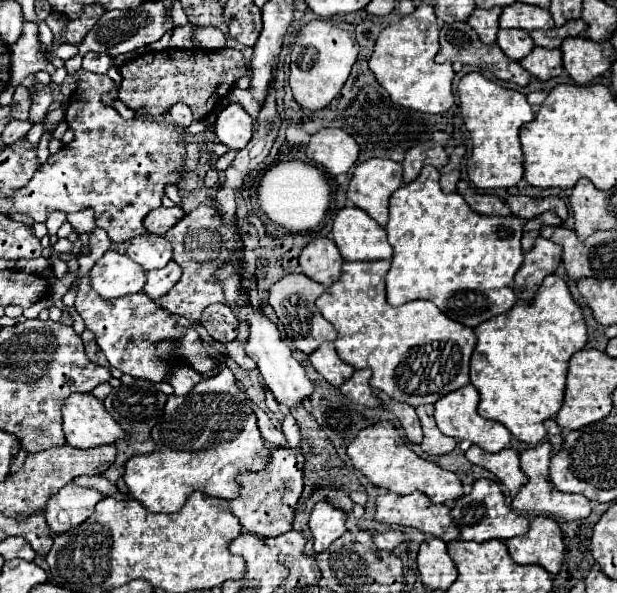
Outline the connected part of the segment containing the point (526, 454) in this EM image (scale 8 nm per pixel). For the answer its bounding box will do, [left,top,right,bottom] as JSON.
[513,443,591,521]

